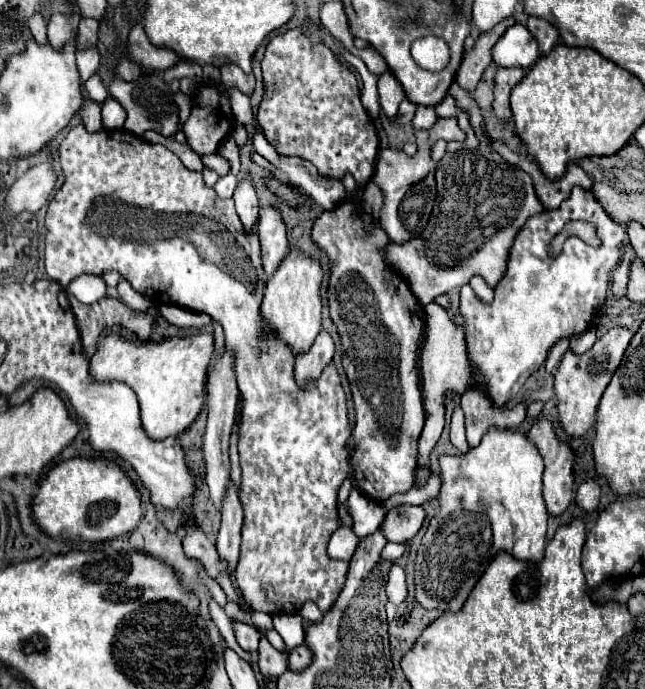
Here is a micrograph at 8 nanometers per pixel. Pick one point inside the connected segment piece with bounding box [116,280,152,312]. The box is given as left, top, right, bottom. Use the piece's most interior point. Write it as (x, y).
(131, 298)

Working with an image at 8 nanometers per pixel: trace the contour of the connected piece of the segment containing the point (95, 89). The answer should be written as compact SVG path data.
M95 74L84 83L84 88L87 90L89 97L99 103L103 103L107 98L107 90Z

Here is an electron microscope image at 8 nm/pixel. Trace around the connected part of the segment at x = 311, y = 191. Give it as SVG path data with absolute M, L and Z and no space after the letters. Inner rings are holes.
M254 130L250 134L250 140L252 140L258 154L262 154L274 168L284 172L288 176L288 182L296 188L302 188L320 208L336 210L346 200L346 190L340 180L322 178L316 172L316 168L302 158L280 156L274 150L274 146L266 140L262 130Z

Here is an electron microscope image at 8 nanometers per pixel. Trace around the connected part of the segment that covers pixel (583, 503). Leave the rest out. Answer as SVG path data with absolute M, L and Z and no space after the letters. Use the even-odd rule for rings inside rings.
M592 480L584 482L576 492L576 504L584 512L594 512L598 508L598 502L600 502L600 486Z

